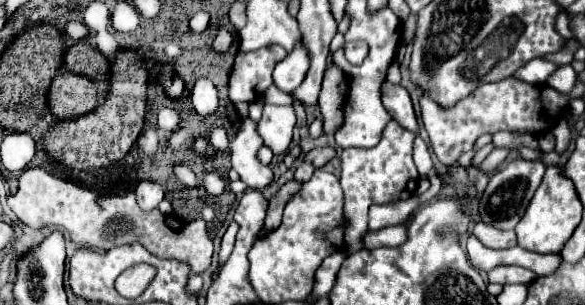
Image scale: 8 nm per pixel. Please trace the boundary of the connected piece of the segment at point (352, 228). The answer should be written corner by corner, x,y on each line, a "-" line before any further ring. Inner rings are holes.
389,121
387,127
383,129
383,135
377,147
343,149
341,187
345,191
345,241
347,241
349,253
363,249
363,237
367,233
367,211
371,205
407,199
415,193
419,175
413,163
413,139
415,139
415,133
401,129
395,121

